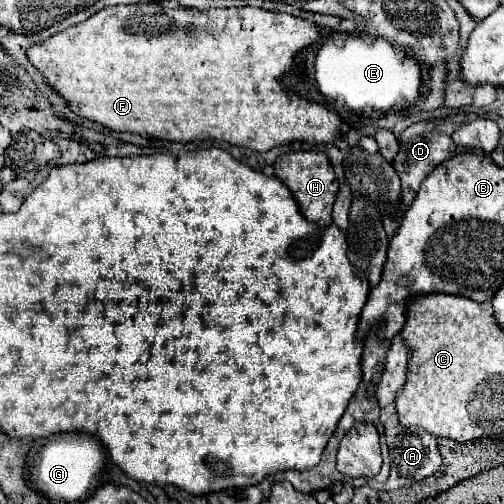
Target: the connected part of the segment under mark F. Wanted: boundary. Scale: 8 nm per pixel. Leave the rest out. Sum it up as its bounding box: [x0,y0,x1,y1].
[28,2,342,152]

